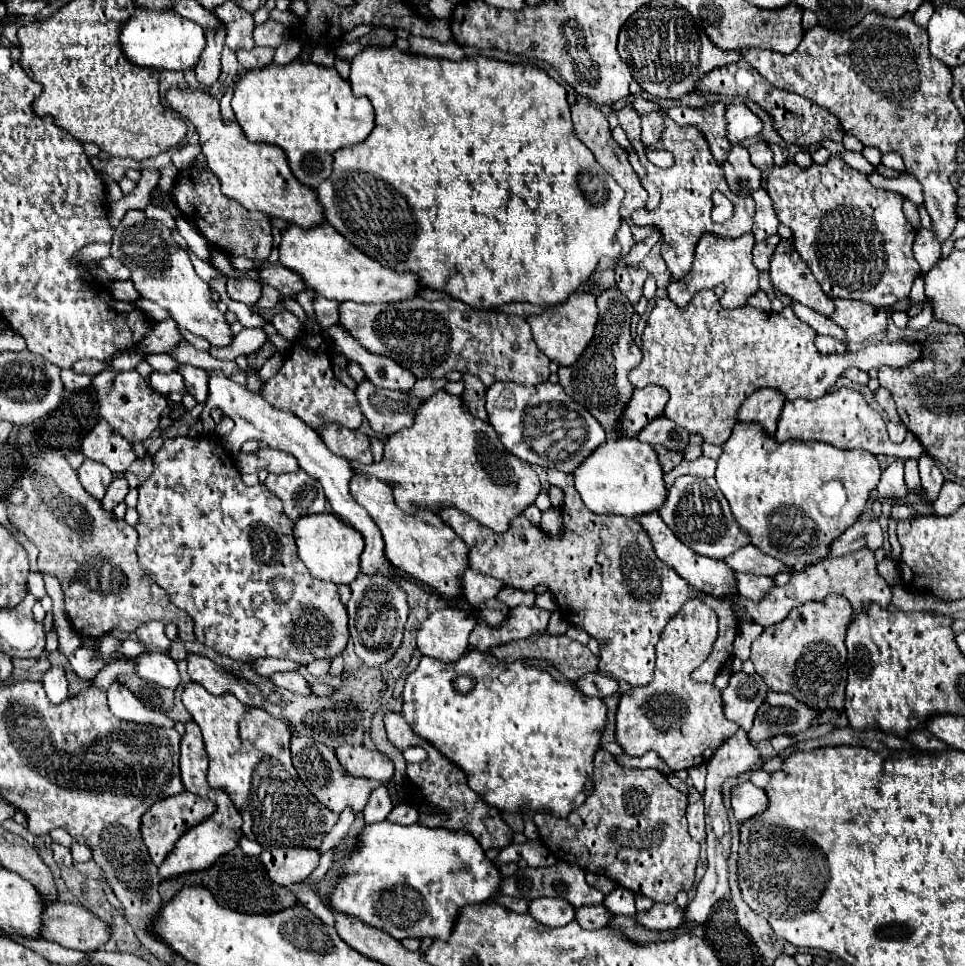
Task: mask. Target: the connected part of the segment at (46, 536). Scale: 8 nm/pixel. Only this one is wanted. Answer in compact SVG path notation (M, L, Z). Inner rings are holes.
M22 429L18 435L18 443L30 447L26 453L26 465L30 473L22 475L20 485L26 493L26 501L22 505L10 505L8 507L8 517L12 523L38 547L38 569L54 575L64 591L66 597L66 613L70 623L74 625L78 635L98 635L102 637L104 633L112 629L120 631L136 631L140 625L150 623L150 621L160 621L164 625L176 623L180 639L184 641L196 641L194 635L194 623L188 617L188 613L180 611L168 597L168 593L152 579L146 575L146 571L138 563L136 555L136 543L138 535L136 529L130 527L124 519L118 519L114 513L104 511L100 501L90 497L84 487L80 485L76 471L68 465L68 461L62 455L54 455L52 451L48 453L38 453L36 451L36 439L32 437L30 429Z

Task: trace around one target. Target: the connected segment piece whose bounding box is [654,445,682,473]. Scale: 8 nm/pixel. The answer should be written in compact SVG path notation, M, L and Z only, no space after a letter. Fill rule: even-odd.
M656 445L654 449L656 449L656 453L658 453L658 459L660 459L660 463L662 463L664 473L668 473L670 469L674 469L674 467L682 461L682 455L680 455L680 453L670 451L670 449L662 447L662 445Z

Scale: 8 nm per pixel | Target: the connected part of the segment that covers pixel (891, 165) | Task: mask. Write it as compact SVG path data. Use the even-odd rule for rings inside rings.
M886 153L882 155L881 164L888 169L896 169L896 171L904 171L904 163L902 163L902 157L900 153Z

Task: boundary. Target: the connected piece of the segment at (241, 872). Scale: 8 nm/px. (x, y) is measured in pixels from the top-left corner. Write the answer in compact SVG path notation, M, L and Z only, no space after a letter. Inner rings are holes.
M234 849L232 853L220 857L208 869L208 873L204 873L204 871L188 873L186 877L176 877L176 879L170 879L170 881L162 881L160 883L160 897L162 897L162 901L164 903L172 901L176 897L176 893L182 887L186 887L186 885L202 885L202 887L206 887L210 893L214 893L216 901L222 907L236 909L240 913L272 915L272 913L280 913L284 909L290 909L292 905L296 905L296 895L288 887L280 887L274 881L270 881L270 877L264 871L262 861L258 857L244 855L240 849Z

